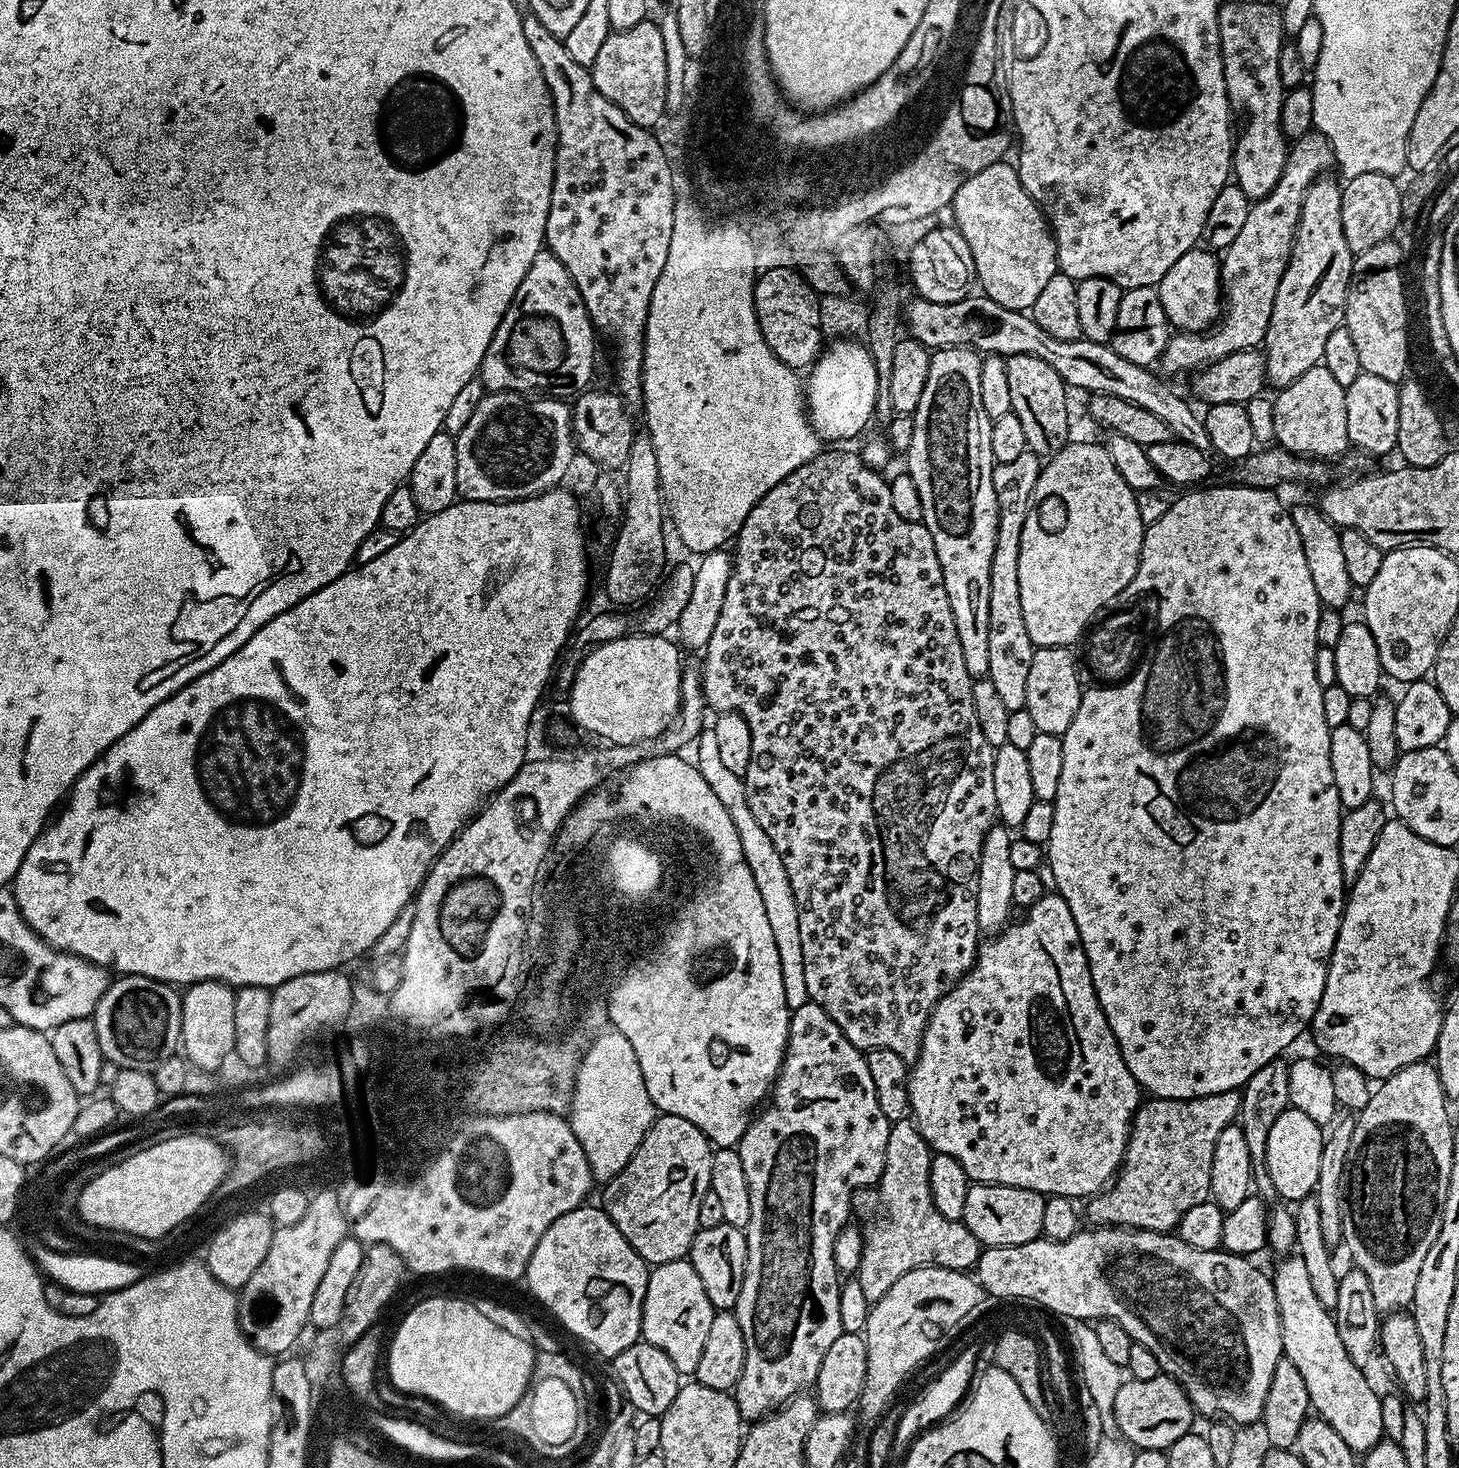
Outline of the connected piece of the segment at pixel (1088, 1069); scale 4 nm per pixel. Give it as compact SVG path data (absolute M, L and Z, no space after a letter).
M1045 894L1038 898L1038 902L1034 902L1034 906L1027 908L1023 916L1024 920L1017 924L1009 923L979 945L976 962L967 976L963 976L934 1006L920 1043L920 1052L908 1074L910 1119L922 1138L926 1138L933 1153L950 1154L950 1158L958 1158L958 1162L962 1162L962 1170L966 1170L972 1184L1025 1188L1045 1197L1091 1198L1112 1183L1119 1173L1120 1165L1124 1163L1128 1139L1132 1136L1132 1119L1142 1103L1142 1089L1134 1074L1130 1074L1118 1042L1110 1030L1110 1022L1106 1022L1106 1014L1098 1002L1082 938L1078 934L1078 926L1074 926L1074 914L1070 914L1070 906L1066 906L1066 902L1058 894Z

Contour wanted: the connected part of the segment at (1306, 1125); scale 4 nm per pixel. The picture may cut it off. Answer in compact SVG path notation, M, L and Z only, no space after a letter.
M1289 1106L1285 1112L1278 1114L1266 1141L1266 1166L1277 1197L1280 1195L1284 1200L1299 1202L1315 1193L1325 1135L1325 1129L1316 1124L1314 1118L1302 1114L1302 1110Z

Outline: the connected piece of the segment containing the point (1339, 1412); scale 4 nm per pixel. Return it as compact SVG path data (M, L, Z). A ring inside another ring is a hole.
M1298 1254L1281 1260L1284 1261L1277 1266L1276 1272L1271 1273L1271 1277L1282 1326L1284 1356L1298 1366L1306 1382L1311 1411L1338 1430L1338 1438L1342 1438L1352 1452L1369 1452L1377 1442L1385 1439L1381 1393L1372 1389L1371 1382L1364 1377L1365 1369L1346 1354L1346 1346L1342 1346L1342 1338L1338 1338L1335 1315L1318 1302L1318 1294L1314 1294L1310 1287L1306 1262L1302 1262Z

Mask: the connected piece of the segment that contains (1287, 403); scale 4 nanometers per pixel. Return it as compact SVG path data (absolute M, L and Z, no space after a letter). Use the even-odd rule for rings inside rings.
M1323 366L1306 370L1302 378L1290 382L1290 386L1279 389L1272 400L1275 443L1296 456L1309 458L1340 456L1344 451L1349 451L1344 390L1345 388L1338 386L1330 370Z

